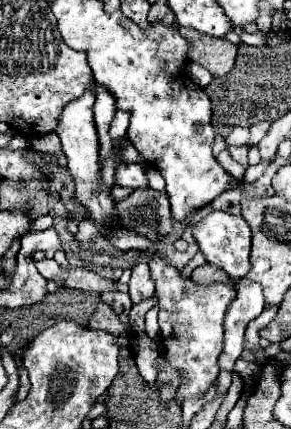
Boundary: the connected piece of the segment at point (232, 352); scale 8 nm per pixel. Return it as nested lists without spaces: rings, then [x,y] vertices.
[[[241,278],[237,282],[237,300],[233,300],[229,314],[225,316],[225,346],[219,356],[221,368],[233,368],[235,360],[243,350],[243,334],[251,318],[257,318],[263,312],[265,300],[257,284]]]

